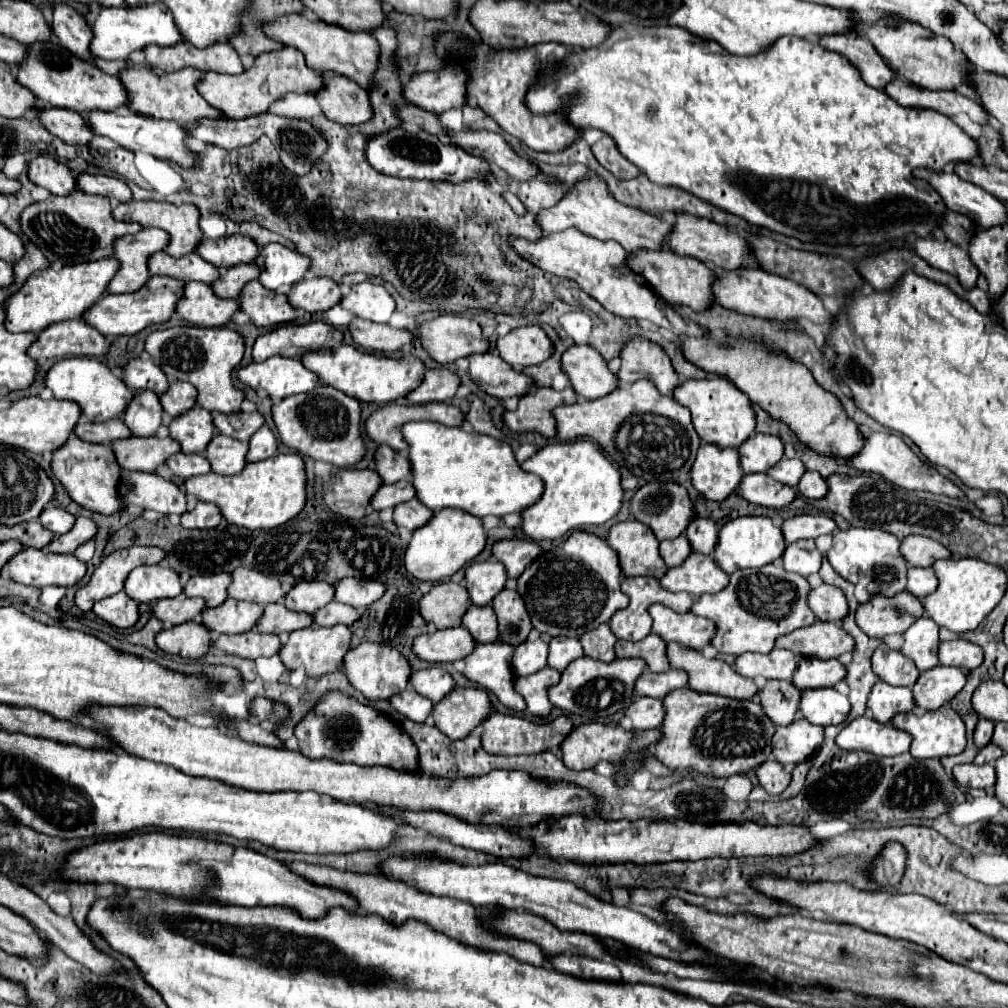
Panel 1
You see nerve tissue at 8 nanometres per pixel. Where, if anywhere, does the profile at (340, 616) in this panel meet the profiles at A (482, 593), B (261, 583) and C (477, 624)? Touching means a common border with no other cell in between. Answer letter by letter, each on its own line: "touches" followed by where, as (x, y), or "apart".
A: apart
B: apart
C: apart

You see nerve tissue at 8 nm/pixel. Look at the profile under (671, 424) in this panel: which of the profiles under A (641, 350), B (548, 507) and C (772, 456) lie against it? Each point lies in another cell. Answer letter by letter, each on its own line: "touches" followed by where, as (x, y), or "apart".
A: touches (650, 381)
B: touches (599, 446)
C: apart

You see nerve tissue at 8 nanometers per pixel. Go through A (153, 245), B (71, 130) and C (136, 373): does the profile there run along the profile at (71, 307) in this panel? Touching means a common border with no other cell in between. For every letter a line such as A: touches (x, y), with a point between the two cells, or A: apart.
A: touches (115, 273)
B: apart
C: apart

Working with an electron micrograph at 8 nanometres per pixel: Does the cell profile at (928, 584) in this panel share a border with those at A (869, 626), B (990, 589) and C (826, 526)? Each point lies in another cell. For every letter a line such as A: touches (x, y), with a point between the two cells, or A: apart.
A: touches (914, 595)
B: touches (936, 588)
C: apart

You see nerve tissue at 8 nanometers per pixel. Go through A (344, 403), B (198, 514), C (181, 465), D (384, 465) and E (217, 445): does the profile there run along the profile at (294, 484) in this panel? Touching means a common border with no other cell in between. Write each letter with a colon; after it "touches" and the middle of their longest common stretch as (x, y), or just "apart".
A: touches (299, 452)
B: touches (215, 504)
C: touches (198, 475)
D: apart
E: touches (229, 475)

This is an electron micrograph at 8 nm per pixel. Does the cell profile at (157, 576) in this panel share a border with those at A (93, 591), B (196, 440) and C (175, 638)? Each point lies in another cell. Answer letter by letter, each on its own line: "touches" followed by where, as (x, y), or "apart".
A: touches (133, 569)
B: apart
C: apart

